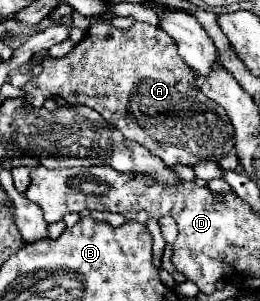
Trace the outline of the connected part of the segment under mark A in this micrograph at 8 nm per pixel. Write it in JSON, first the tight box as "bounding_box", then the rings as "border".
{"bounding_box":[22,23,234,167],"border":[[[108,23],[90,25],[84,39],[74,45],[66,57],[46,57],[42,61],[42,73],[32,77],[22,87],[22,93],[24,99],[34,107],[42,107],[50,97],[60,97],[68,105],[96,107],[96,111],[104,115],[110,125],[120,129],[128,141],[136,141],[148,147],[148,151],[164,159],[166,165],[194,167],[206,161],[220,161],[234,149],[234,129],[228,115],[224,109],[220,109],[220,105],[196,89],[194,73],[188,69],[188,65],[184,65],[184,61],[180,61],[172,37],[168,37],[168,33],[156,25],[134,23],[128,29],[116,29]]]}

